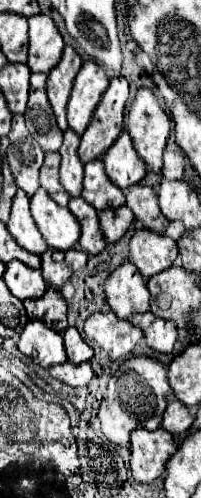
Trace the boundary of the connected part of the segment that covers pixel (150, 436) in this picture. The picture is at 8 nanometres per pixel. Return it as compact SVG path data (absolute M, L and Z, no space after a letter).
M137 428L131 432L131 476L137 482L153 482L165 472L167 460L177 450L173 436L163 428L145 432Z

